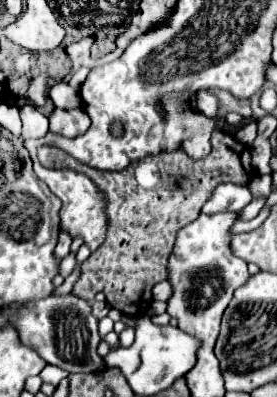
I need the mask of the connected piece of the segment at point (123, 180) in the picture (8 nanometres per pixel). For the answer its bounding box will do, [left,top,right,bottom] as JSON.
[37,131,255,317]

